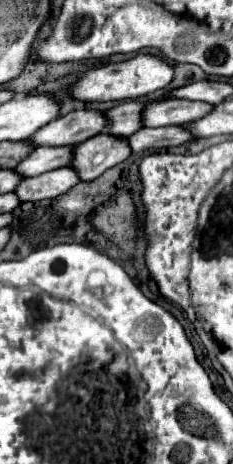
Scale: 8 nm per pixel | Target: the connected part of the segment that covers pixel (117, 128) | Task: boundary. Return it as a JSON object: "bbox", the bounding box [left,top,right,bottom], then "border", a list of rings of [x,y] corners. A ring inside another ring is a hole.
{"bbox":[107,100,149,136],"border":[[[133,100],[133,102],[123,102],[111,110],[107,110],[107,118],[109,118],[109,134],[115,136],[129,136],[133,132],[141,130],[141,108],[149,104],[149,102],[141,102],[141,100]]]}

